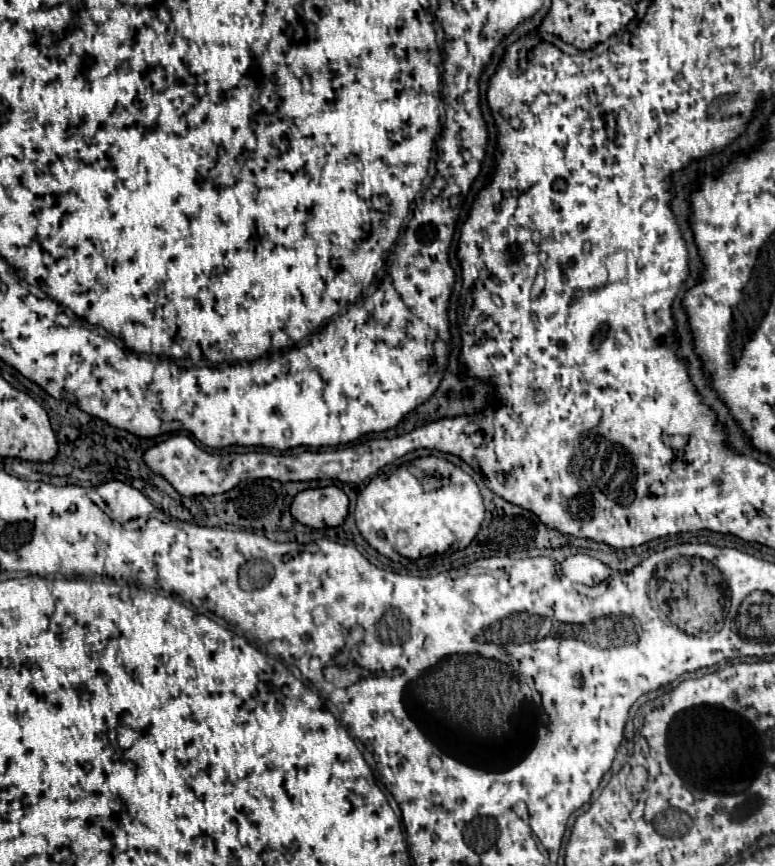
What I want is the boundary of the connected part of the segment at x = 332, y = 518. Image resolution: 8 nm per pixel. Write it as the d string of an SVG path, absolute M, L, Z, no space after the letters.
M315 487L305 489L295 495L291 503L291 515L313 529L321 527L339 527L349 513L347 495L335 487Z

